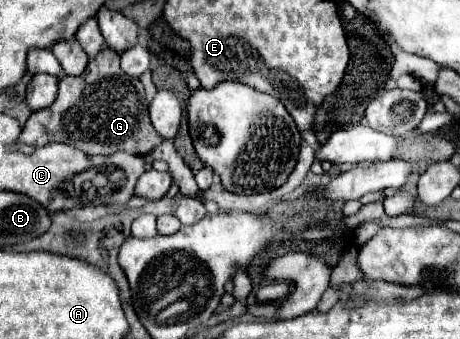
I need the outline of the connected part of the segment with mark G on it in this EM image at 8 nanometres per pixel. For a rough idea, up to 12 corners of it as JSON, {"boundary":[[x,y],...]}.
{"boundary":[[103,47],[59,81],[17,141],[61,141],[87,155],[145,155],[141,81]]}

